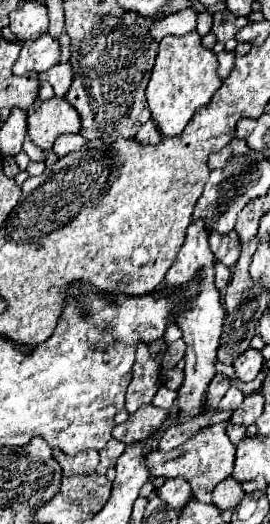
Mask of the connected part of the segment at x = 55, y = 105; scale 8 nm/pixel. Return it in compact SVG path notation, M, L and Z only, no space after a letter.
M60 97L48 101L34 101L28 113L28 137L44 151L52 149L58 137L80 131L80 117L76 109Z

